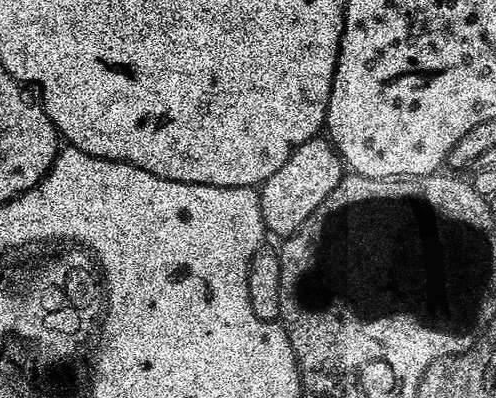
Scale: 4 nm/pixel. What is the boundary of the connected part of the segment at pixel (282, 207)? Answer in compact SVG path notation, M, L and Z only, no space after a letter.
M316 137L302 143L289 161L285 161L285 165L281 165L281 169L277 169L277 173L258 188L264 228L278 237L291 235L315 212L317 205L337 189L344 174L345 164L339 158L339 152L326 138Z

